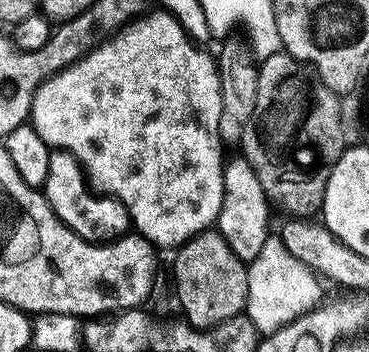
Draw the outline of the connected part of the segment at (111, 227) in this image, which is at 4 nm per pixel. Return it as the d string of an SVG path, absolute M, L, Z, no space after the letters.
M54 149L50 152L43 192L57 218L85 241L112 243L130 232L129 213L121 206L121 202L94 192L81 164L62 149Z

